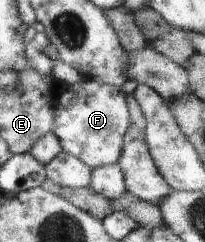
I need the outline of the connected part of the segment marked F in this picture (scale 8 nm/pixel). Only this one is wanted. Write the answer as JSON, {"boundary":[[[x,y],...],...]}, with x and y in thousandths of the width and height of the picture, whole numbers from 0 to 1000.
{"boundary":[[[420,326],[341,351],[302,388],[293,438],[263,550],[307,587],[317,624],[395,653],[459,698],[590,669],[610,554],[639,529],[620,388],[590,364]]]}

